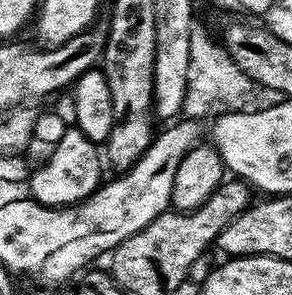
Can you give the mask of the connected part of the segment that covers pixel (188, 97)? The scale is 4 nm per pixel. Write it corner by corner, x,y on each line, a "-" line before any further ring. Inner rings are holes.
201,21
194,22
190,36
190,58
187,67
187,91
184,97
182,116
186,120
202,120
207,113
207,102
218,99
230,112
253,112
260,108
260,101
253,99
252,92
257,86
249,75
238,64
230,59
225,47
213,39

